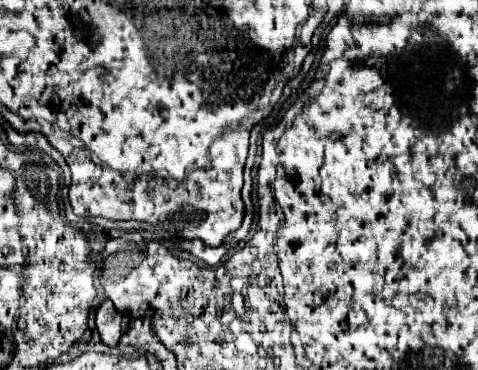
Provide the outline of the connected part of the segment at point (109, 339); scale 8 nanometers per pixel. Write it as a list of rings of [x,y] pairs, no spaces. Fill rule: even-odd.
[[[104,300],[96,310],[96,328],[102,336],[102,342],[110,348],[118,346],[120,338],[128,330],[128,322],[130,322],[128,316],[122,316],[120,312],[116,312],[110,300]]]

